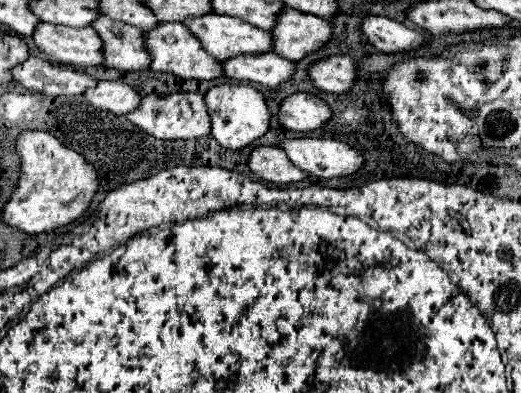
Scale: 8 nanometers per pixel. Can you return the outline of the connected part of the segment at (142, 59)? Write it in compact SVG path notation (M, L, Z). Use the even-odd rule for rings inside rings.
M100 16L92 26L98 30L104 42L106 68L116 68L120 72L150 68L152 56L144 46L144 32L140 28L112 20L108 16Z

